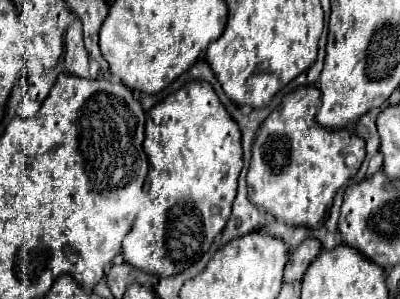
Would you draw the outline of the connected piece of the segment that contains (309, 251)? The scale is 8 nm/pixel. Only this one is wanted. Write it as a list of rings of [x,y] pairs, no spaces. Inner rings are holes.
[[[305,239],[299,247],[295,247],[291,251],[291,257],[289,257],[289,263],[285,267],[285,283],[293,283],[293,281],[301,281],[305,269],[309,267],[309,263],[321,253],[323,245],[319,239]]]

